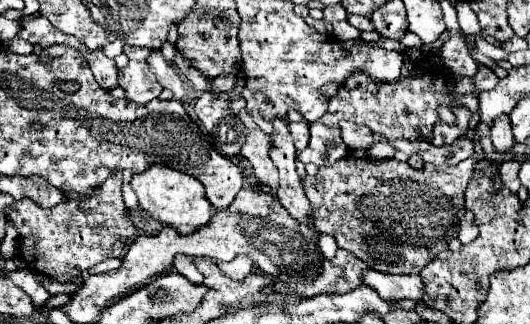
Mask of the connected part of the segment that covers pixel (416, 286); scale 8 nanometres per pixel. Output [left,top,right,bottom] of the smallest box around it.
[361,270,425,302]

